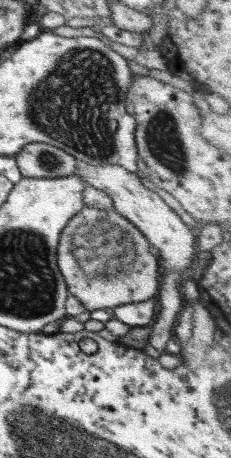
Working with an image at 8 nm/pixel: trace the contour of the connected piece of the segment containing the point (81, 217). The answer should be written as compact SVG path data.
M85 205L63 228L56 260L69 294L76 296L91 312L158 296L159 256L151 253L152 249L142 232L116 210L98 210Z

